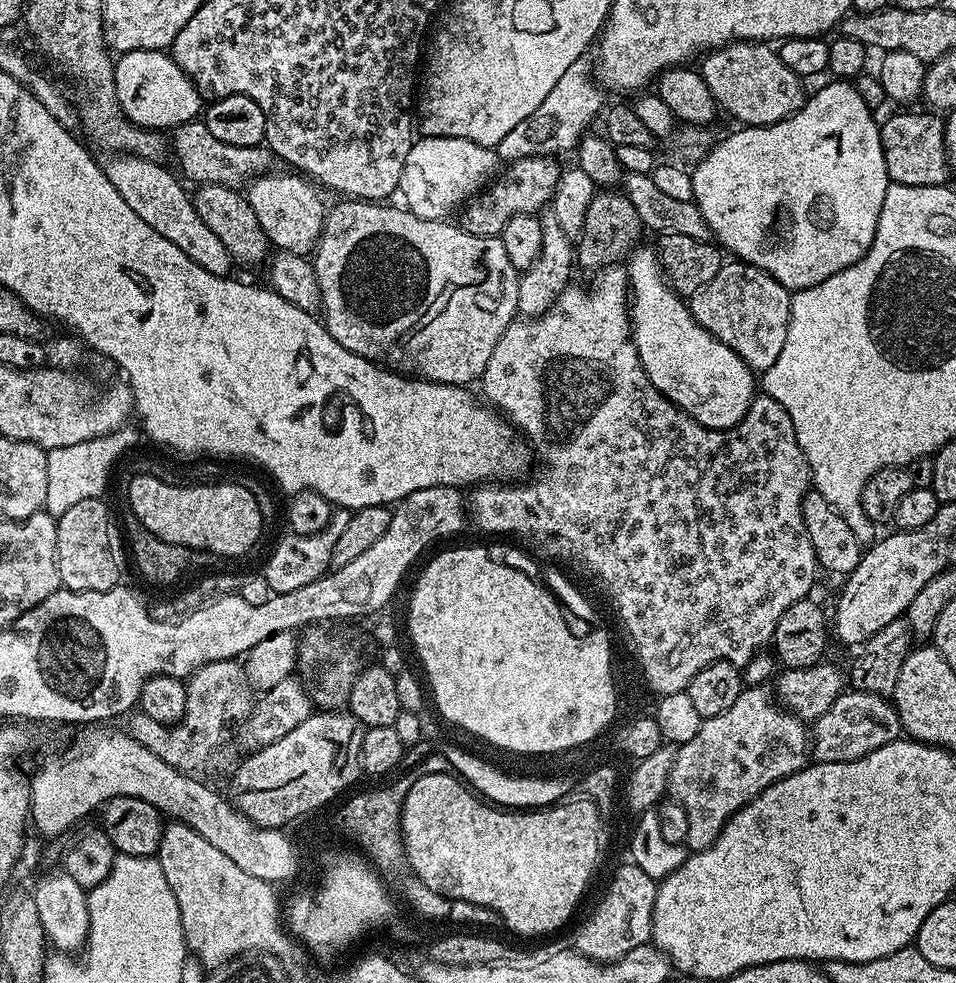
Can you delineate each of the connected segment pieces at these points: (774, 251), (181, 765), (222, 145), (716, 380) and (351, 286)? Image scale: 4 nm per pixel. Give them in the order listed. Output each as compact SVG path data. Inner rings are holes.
M839 78L831 81L833 84L824 84L816 93L809 95L804 104L792 116L787 116L777 124L763 126L740 126L737 132L728 137L717 139L712 149L705 154L691 169L693 180L692 200L701 210L702 217L709 224L715 243L721 249L733 252L737 261L758 266L766 274L770 274L777 282L792 292L801 292L803 288L813 288L826 278L838 274L838 270L846 270L854 262L858 262L870 250L874 242L874 234L878 230L878 214L882 214L882 198L886 198L889 186L886 158L882 158L882 142L880 141L880 124L872 117L864 96L855 88L855 83L845 82Z
M218 660L204 664L187 677L186 710L179 724L154 722L146 713L136 710L127 717L126 732L150 754L158 754L162 762L180 772L204 774L232 736L232 727L248 717L254 703L254 692L243 667L236 660ZM253 695L253 696L252 696Z
M200 118L192 120L188 124L178 125L171 136L170 152L176 155L176 164L180 167L179 175L185 181L196 180L197 185L221 184L224 187L239 189L241 186L251 184L257 176L273 171L278 164L278 158L267 146L251 148L250 146L230 146L226 142L218 142L218 138L214 138L214 134L210 134L210 130Z
M637 247L626 264L630 285L630 323L632 341L638 350L638 358L650 378L650 382L671 404L676 404L688 416L692 416L704 428L733 428L748 413L752 397L757 395L758 384L752 381L753 369L730 350L714 334L710 334L692 317L691 307L673 292L660 270L660 260L651 247Z
M344 198L327 209L322 221L320 240L311 257L313 270L316 272L318 290L321 291L322 323L328 333L346 350L371 360L373 364L391 368L409 378L433 380L435 384L471 385L471 380L479 381L486 370L486 362L490 362L490 354L494 354L494 346L498 346L498 338L517 319L518 286L520 276L518 270L510 262L506 254L506 246L502 246L499 236L475 236L466 234L466 230L449 222L447 219L423 220L416 217L404 206L384 208L383 203L369 202L355 198Z

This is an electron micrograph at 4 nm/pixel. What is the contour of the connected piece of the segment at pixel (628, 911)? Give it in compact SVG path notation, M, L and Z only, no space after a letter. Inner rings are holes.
M625 862L608 880L604 897L596 904L592 917L576 932L575 951L591 960L617 960L652 939L652 919L654 918L654 898L658 882L650 878L638 866Z

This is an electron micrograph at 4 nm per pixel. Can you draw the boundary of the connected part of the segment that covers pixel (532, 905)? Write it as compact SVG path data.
M436 773L418 778L410 787L405 796L401 830L410 866L430 891L436 892L449 902L461 900L464 904L470 904L469 906L489 908L500 916L504 928L508 927L510 931L517 932L520 936L544 936L547 932L558 931L575 914L576 907L579 906L580 899L583 898L584 891L592 880L592 871L595 870L602 852L602 845L597 841L597 837L602 833L600 823L602 817L599 810L586 800L572 798L567 802L555 803L551 807L542 807L539 810L501 810L474 794L472 788L457 779L455 775Z

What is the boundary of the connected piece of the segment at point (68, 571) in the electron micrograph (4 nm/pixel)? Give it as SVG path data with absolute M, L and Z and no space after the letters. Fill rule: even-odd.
M86 498L70 506L56 521L56 561L61 585L69 592L103 594L121 583L122 536L117 521L116 524L112 521L112 512L106 501L104 498Z

